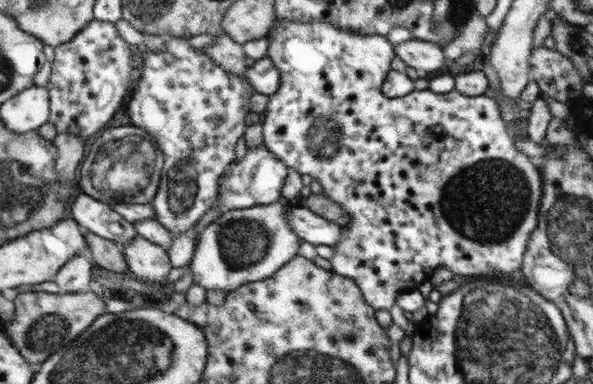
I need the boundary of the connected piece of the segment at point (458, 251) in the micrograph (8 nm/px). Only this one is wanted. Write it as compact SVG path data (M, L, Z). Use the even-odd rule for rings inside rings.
M279 16L276 18L275 25L272 26L272 29L269 30L269 35L267 36L268 40L268 57L272 58L272 61L280 69L281 74L281 85L280 90L277 90L276 94L269 97L269 102L267 108L264 110L265 119L262 120L262 137L264 140L263 146L267 147L277 158L281 159L284 163L289 165L289 168L293 168L299 174L309 174L314 180L320 182L321 188L323 188L323 193L326 194L333 202L340 204L342 208L347 211L347 214L350 216L350 221L346 224L345 237L339 244L333 245L333 256L330 258L331 266L333 271L337 274L345 275L347 278L352 278L355 282L358 283L360 289L363 291L365 301L369 303L369 306L372 306L375 310L390 310L392 306L395 306L395 300L401 292L417 290L424 282L427 282L431 278L431 274L439 268L439 266L445 266L447 270L451 270L453 274L459 274L461 276L483 276L483 274L493 274L493 272L515 272L519 270L522 266L523 255L525 254L525 249L527 248L527 243L533 230L537 229L538 223L538 210L540 205L540 198L542 195L542 176L540 169L536 164L533 164L530 161L530 158L519 152L515 148L515 144L511 142L509 134L507 134L507 126L501 118L501 112L499 112L499 106L495 104L495 100L487 98L487 96L469 96L463 95L457 90L453 90L447 94L434 94L431 90L413 90L410 94L407 94L405 97L400 98L386 98L382 94L382 83L389 72L389 64L391 60L395 58L395 46L387 40L386 36L379 35L359 35L357 32L345 31L344 28L337 27L337 24L332 22L319 22L315 23L301 23L298 21L291 21L289 23L283 23L280 20Z

